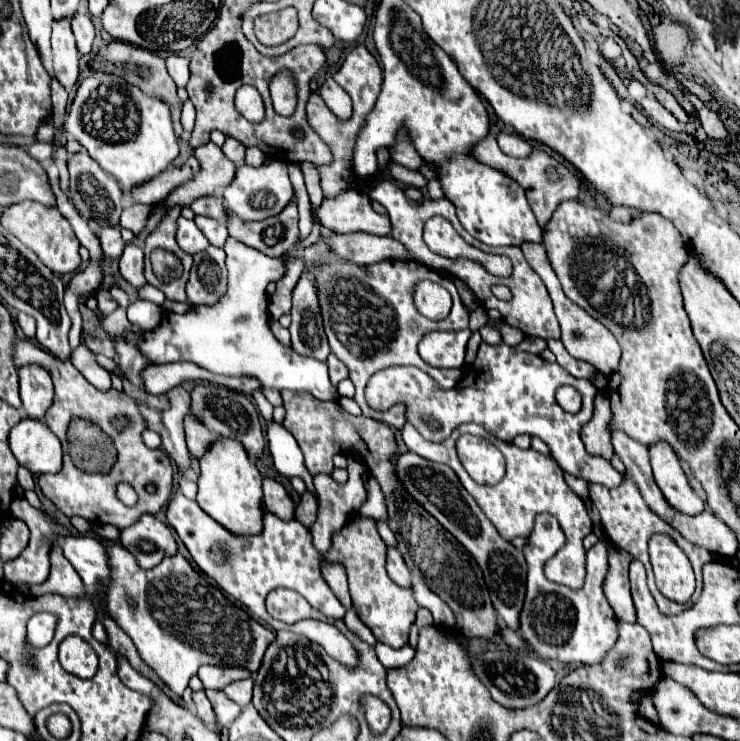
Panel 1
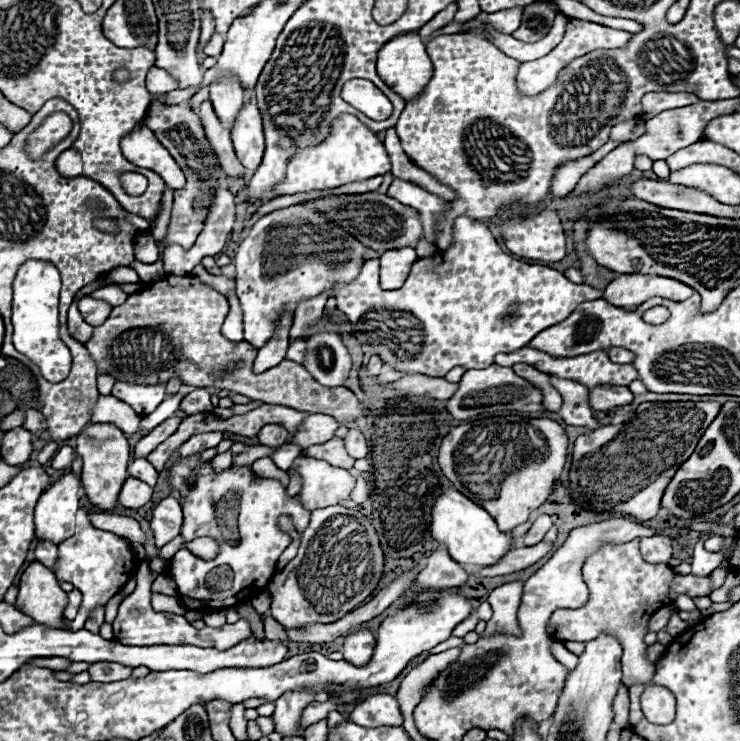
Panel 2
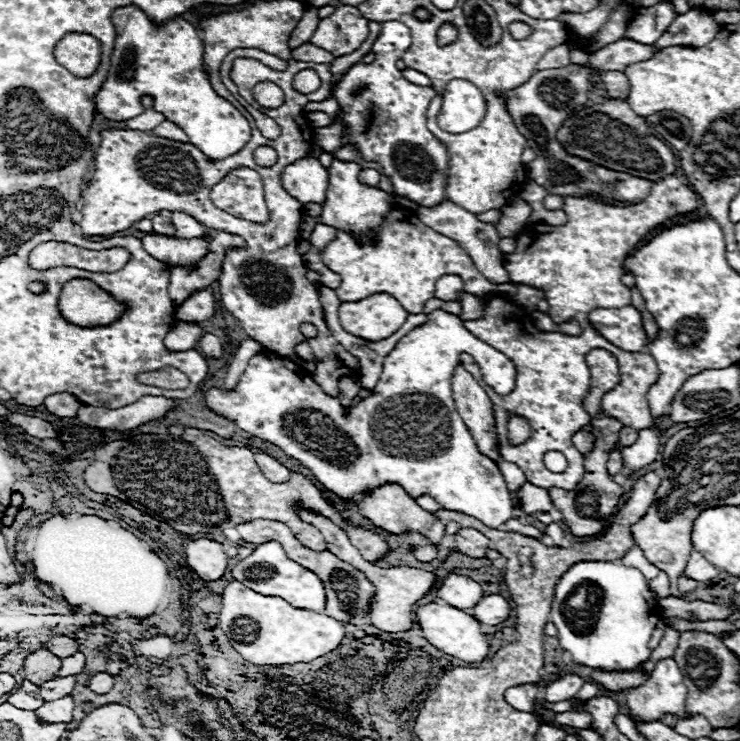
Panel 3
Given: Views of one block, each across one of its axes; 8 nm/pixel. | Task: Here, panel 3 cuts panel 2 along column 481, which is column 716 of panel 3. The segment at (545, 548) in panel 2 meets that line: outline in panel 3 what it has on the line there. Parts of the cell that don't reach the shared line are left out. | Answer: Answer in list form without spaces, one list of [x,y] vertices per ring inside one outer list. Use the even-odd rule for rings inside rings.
[[[692,552],[686,564],[686,570],[682,572],[686,578],[692,578],[696,582],[706,582],[718,576],[716,566],[712,566],[700,552]]]

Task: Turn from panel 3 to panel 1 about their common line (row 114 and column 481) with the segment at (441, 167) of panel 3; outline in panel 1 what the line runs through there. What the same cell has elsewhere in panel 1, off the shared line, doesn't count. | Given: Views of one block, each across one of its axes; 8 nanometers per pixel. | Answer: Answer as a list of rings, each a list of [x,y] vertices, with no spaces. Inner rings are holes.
[[[482,342],[472,368],[464,374],[464,378],[458,382],[456,388],[440,390],[436,382],[432,382],[432,378],[420,368],[394,366],[376,372],[370,378],[366,388],[366,400],[376,410],[388,410],[394,404],[404,404],[406,422],[410,422],[416,430],[420,430],[420,434],[430,442],[446,440],[452,434],[452,430],[456,430],[464,422],[480,424],[490,434],[494,434],[504,442],[512,442],[518,434],[538,436],[548,444],[552,458],[558,462],[558,466],[564,472],[584,478],[586,482],[598,482],[608,488],[614,488],[622,482],[622,474],[618,474],[618,470],[610,466],[608,460],[590,456],[584,448],[584,442],[580,440],[580,428],[592,418],[594,412],[592,402],[596,392],[598,390],[590,380],[574,378],[560,364],[550,364],[536,354],[514,350],[504,342],[496,346]],[[478,378],[482,378],[484,382],[478,382]],[[564,384],[574,386],[584,398],[582,410],[578,414],[564,412],[554,398],[556,388]],[[422,416],[438,418],[442,424],[440,432],[432,432],[422,422]]]

